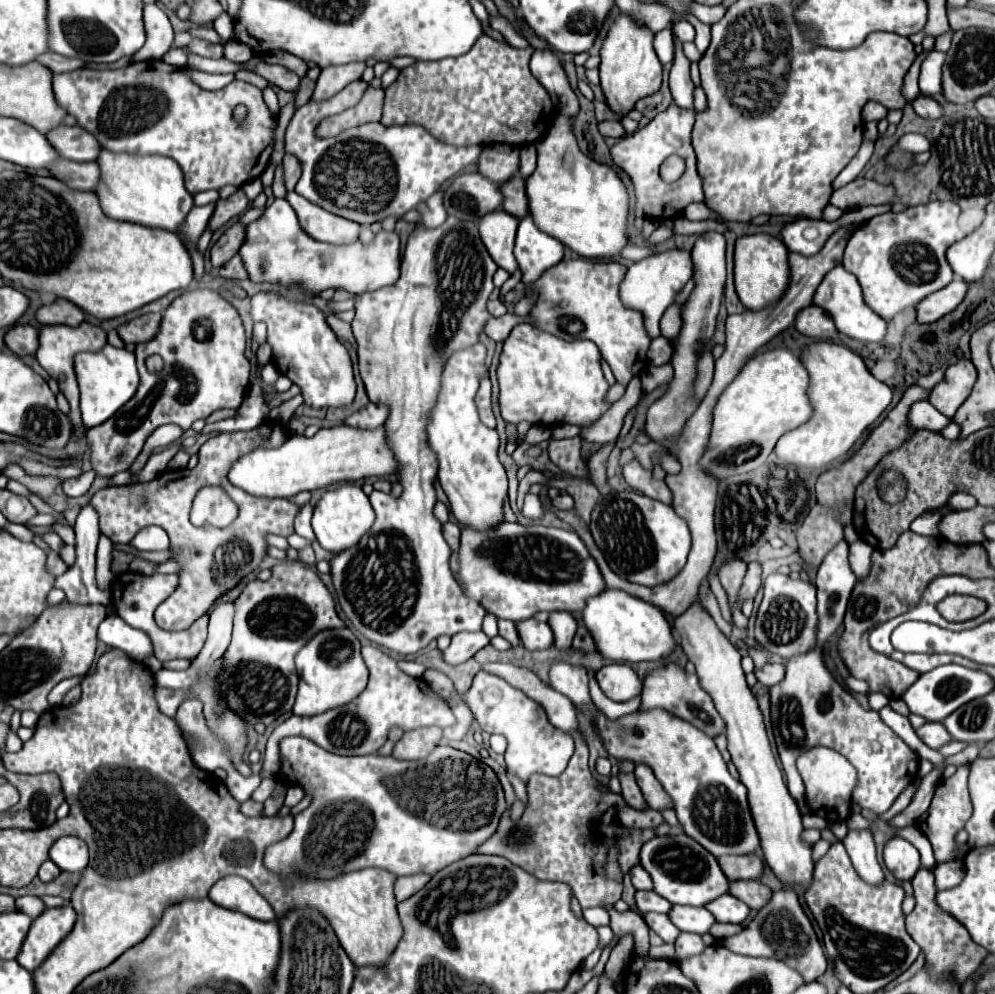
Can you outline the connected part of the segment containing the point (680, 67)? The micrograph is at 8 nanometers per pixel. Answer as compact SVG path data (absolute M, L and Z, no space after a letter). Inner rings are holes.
M673 32L673 42L675 42L675 58L673 58L671 74L669 74L669 86L671 86L673 102L681 108L693 108L695 84L689 78L689 60L683 54L683 44L677 42L675 32Z

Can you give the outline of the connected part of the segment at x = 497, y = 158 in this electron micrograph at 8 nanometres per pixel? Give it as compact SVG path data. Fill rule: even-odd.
M491 144L485 146L479 154L477 172L491 182L503 184L519 170L519 146L509 144Z

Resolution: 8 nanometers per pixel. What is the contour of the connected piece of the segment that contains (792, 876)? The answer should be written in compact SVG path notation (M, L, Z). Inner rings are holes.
M693 602L689 610L685 610L681 616L675 618L675 632L679 634L679 644L683 652L695 664L701 686L713 698L717 712L723 716L727 724L729 754L731 754L733 764L739 770L741 782L747 788L751 816L753 816L767 864L777 874L777 878L781 878L787 886L793 886L793 884L809 886L813 878L813 868L815 868L811 860L811 846L807 846L801 840L801 832L803 832L801 814L787 786L783 784L783 772L777 768L775 756L771 752L761 710L745 682L745 672L741 668L741 654L727 640L727 636L717 628L709 612L703 610L697 602Z

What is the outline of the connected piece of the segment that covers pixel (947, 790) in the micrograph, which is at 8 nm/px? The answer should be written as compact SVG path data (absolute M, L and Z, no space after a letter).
M963 764L957 768L957 772L951 778L945 778L941 784L937 784L927 814L921 816L921 822L917 820L917 828L929 838L935 852L935 860L939 864L961 860L969 850L967 844L959 845L955 842L955 834L964 828L973 811L969 790L967 790L967 776L969 776L969 764Z

